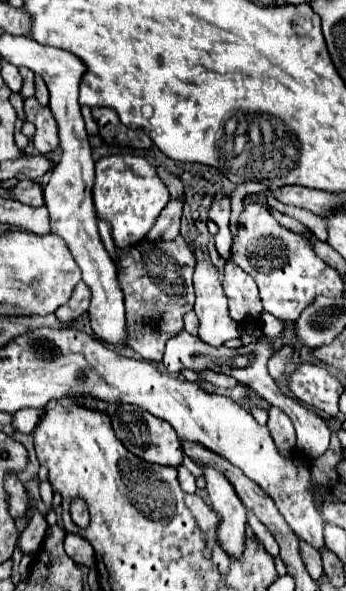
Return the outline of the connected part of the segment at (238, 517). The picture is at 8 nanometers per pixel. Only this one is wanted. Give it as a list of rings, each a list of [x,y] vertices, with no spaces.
[[[202,464],[198,466],[202,468],[202,474],[206,478],[212,510],[220,516],[216,540],[226,554],[240,558],[246,544],[246,508],[222,472],[214,472],[212,468]]]

